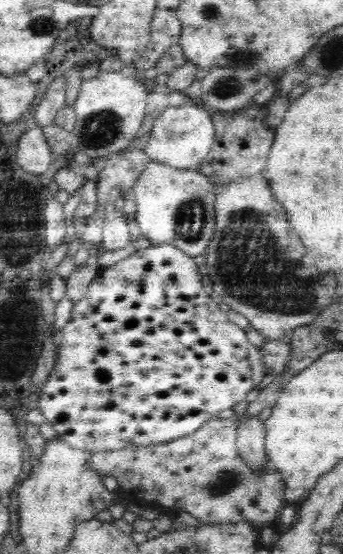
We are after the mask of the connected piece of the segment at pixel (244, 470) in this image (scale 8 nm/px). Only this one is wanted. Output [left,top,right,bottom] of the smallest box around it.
[87,419,286,526]

